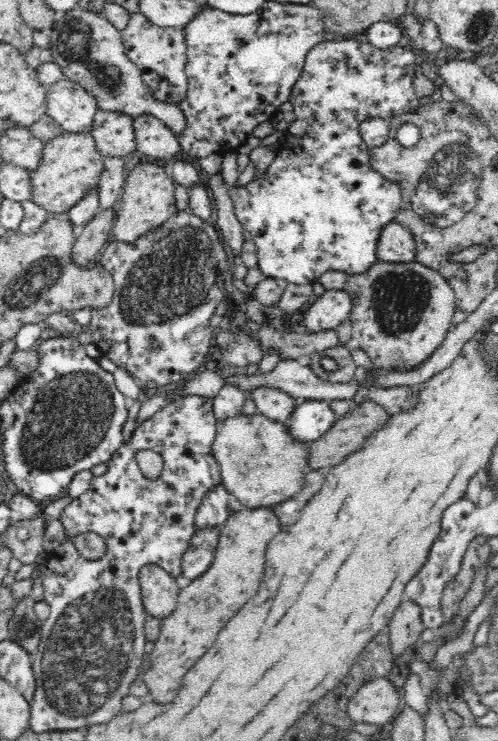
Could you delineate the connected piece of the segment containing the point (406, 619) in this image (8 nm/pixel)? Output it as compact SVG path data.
M404 599L403 604L396 610L386 626L391 657L396 659L406 648L420 643L420 635L424 629L420 618L420 608L412 601Z

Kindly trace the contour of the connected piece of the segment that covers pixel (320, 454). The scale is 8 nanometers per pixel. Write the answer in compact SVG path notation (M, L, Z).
M366 399L357 406L352 405L352 409L336 418L332 426L318 440L308 444L307 467L310 470L320 470L338 464L347 454L359 449L364 439L387 421L388 415L388 410L382 404L376 405L372 400Z

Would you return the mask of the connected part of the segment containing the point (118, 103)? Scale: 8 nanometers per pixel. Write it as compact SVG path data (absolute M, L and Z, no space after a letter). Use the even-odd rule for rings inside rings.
M80 8L70 9L58 14L47 35L52 62L60 67L66 79L75 81L86 93L96 98L97 109L120 112L131 118L152 114L160 118L176 136L184 130L184 113L178 106L162 103L152 96L142 81L140 70L128 59L121 30L102 14Z

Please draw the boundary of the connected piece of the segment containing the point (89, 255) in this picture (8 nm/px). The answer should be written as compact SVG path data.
M113 208L101 210L84 225L73 244L72 261L76 265L86 266L97 259L100 250L104 248L102 246L113 232L114 215Z

